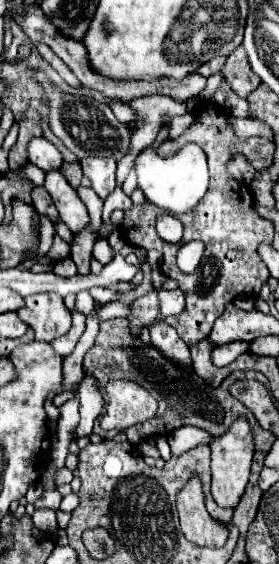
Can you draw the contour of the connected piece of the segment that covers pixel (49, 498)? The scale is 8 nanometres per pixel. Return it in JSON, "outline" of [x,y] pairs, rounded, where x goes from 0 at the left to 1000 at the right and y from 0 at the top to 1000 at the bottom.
{"outline":[[[190,869],[190,872],[154,872],[154,879],[125,890],[125,901],[211,904],[211,894],[219,894],[219,876],[204,869]]]}

